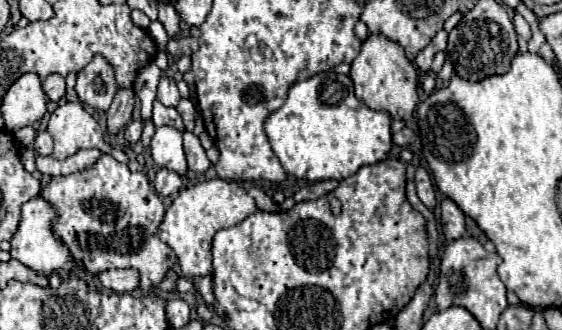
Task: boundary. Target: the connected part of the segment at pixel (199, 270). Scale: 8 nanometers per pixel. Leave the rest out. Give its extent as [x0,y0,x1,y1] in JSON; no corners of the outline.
[158,179,256,277]

